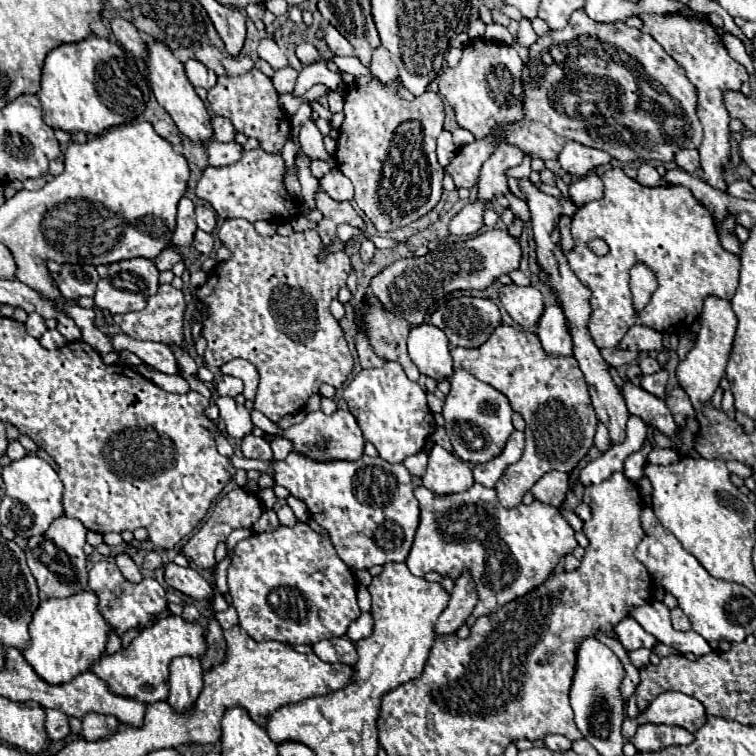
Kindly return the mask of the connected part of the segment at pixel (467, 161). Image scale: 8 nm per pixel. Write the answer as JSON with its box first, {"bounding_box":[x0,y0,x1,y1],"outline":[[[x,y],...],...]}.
{"bounding_box":[445,138,493,188],"outline":[[[493,138],[475,140],[459,150],[459,154],[445,166],[445,174],[449,174],[457,188],[473,188],[481,170],[481,164],[493,152]]]}

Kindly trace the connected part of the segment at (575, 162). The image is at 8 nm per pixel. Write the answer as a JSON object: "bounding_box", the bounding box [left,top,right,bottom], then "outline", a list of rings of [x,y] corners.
{"bounding_box":[559,140,611,176],"outline":[[[569,140],[559,154],[561,168],[575,176],[585,176],[587,172],[591,172],[593,168],[597,168],[601,164],[607,164],[609,160],[611,160],[611,156],[607,152],[583,146],[573,140]]]}

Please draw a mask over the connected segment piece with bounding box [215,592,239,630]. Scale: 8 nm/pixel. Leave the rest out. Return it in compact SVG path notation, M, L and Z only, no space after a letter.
M229 592L224 594L224 597L226 601L229 602L229 608L227 608L225 612L217 612L215 618L217 618L217 622L227 630L227 628L233 628L233 626L239 624L239 616L237 616L237 612L235 612L235 606L232 604L232 598Z

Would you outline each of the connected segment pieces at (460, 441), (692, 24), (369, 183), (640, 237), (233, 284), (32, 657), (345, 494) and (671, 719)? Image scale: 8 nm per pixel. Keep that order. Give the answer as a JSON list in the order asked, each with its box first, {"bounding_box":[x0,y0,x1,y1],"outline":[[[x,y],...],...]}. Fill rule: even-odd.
[{"bounding_box":[441,368,513,464],"outline":[[[463,368],[455,370],[455,374],[451,376],[451,390],[445,396],[441,414],[445,418],[445,430],[449,434],[453,450],[463,462],[481,464],[495,458],[513,432],[513,410],[509,406],[509,400],[499,390],[477,380]]]},{"bounding_box":[637,14,749,190],"outline":[[[637,14],[643,20],[641,32],[653,36],[657,44],[663,46],[663,50],[685,70],[689,82],[697,88],[697,116],[703,126],[703,142],[699,146],[701,154],[701,168],[703,168],[703,180],[711,184],[713,188],[725,190],[727,184],[721,178],[721,168],[729,160],[729,112],[723,104],[723,96],[727,90],[739,90],[745,80],[749,80],[747,70],[735,62],[727,50],[725,44],[717,32],[717,28],[707,20],[693,20],[683,18],[679,14]]]},{"bounding_box":[335,80,443,230],"outline":[[[371,80],[367,86],[349,86],[345,96],[345,122],[339,130],[335,160],[339,170],[355,186],[355,202],[377,230],[395,230],[425,216],[441,200],[443,166],[437,162],[435,140],[443,130],[443,102],[437,94],[425,92],[415,100],[401,100],[389,86]]]},{"bounding_box":[567,168,739,348],"outline":[[[621,168],[607,170],[601,176],[601,180],[605,184],[605,196],[601,200],[587,202],[575,212],[571,220],[571,236],[575,240],[575,250],[567,252],[571,270],[593,292],[591,296],[593,316],[589,330],[599,348],[617,346],[633,324],[645,324],[663,334],[681,334],[687,330],[687,326],[691,326],[699,318],[707,296],[717,296],[725,300],[731,300],[735,296],[739,282],[739,258],[721,246],[713,216],[707,212],[707,208],[703,208],[703,204],[699,204],[691,196],[691,192],[687,192],[687,188],[679,188],[679,186],[647,188],[641,186],[637,180],[629,178]],[[593,238],[601,238],[609,244],[607,256],[599,258],[591,254],[587,242]],[[639,262],[647,264],[657,276],[657,290],[653,292],[643,314],[635,316],[631,290],[629,290],[629,272]]]},{"bounding_box":[193,218,353,422],"outline":[[[233,218],[223,222],[219,238],[223,246],[231,250],[231,258],[217,264],[205,284],[193,288],[193,296],[207,308],[207,318],[201,322],[201,334],[207,340],[205,362],[219,368],[233,358],[249,360],[261,376],[255,410],[263,412],[271,422],[279,422],[281,418],[303,410],[307,400],[319,392],[321,384],[341,388],[353,370],[353,358],[343,338],[343,330],[329,312],[331,300],[337,296],[339,288],[345,286],[351,262],[343,248],[345,244],[339,238],[327,244],[327,258],[319,260],[323,242],[317,230],[293,232],[291,236],[261,236],[251,222]]]},{"bounding_box":[23,590,111,684],"outline":[[[91,590],[79,592],[69,598],[47,598],[39,602],[39,608],[35,610],[29,624],[31,642],[23,650],[23,656],[45,682],[63,684],[71,680],[79,672],[87,672],[91,664],[105,652],[111,626],[107,624],[107,620],[103,620],[97,602],[99,598]]]},{"bounding_box":[271,452,419,570],"outline":[[[291,452],[285,460],[271,460],[273,468],[273,480],[281,486],[285,486],[291,496],[303,500],[307,504],[307,510],[311,518],[327,530],[339,558],[351,568],[351,570],[369,570],[371,566],[379,564],[385,566],[389,562],[405,562],[413,536],[419,524],[419,502],[413,496],[413,484],[411,474],[403,464],[391,464],[383,458],[371,458],[361,456],[355,462],[347,460],[315,460],[301,452]]]},{"bounding_box":[623,692,705,740],"outline":[[[663,692],[649,704],[647,710],[639,712],[637,718],[623,720],[623,738],[633,740],[635,732],[643,724],[667,724],[667,726],[681,726],[689,732],[699,730],[705,724],[705,708],[699,700],[681,694],[681,692]]]}]

